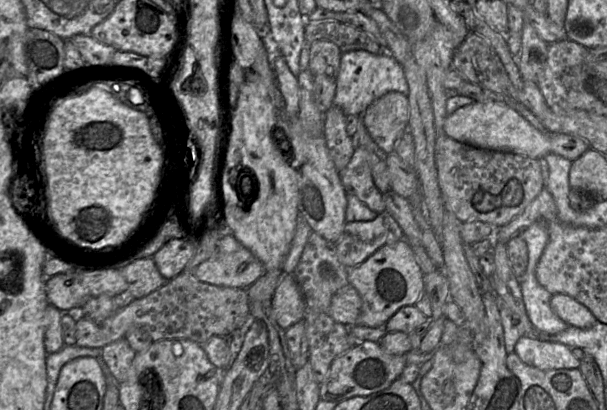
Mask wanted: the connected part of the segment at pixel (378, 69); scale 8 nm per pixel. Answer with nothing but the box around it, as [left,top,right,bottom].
[333,50,408,116]

